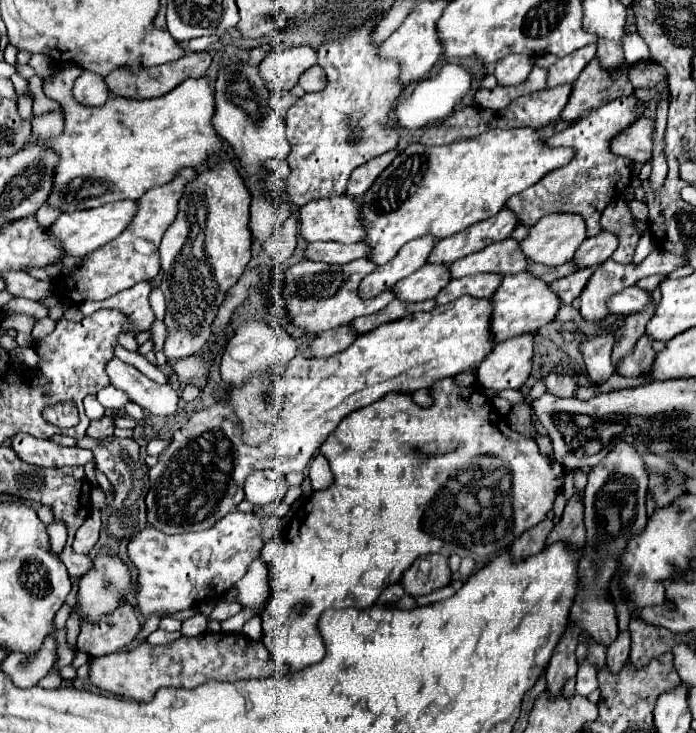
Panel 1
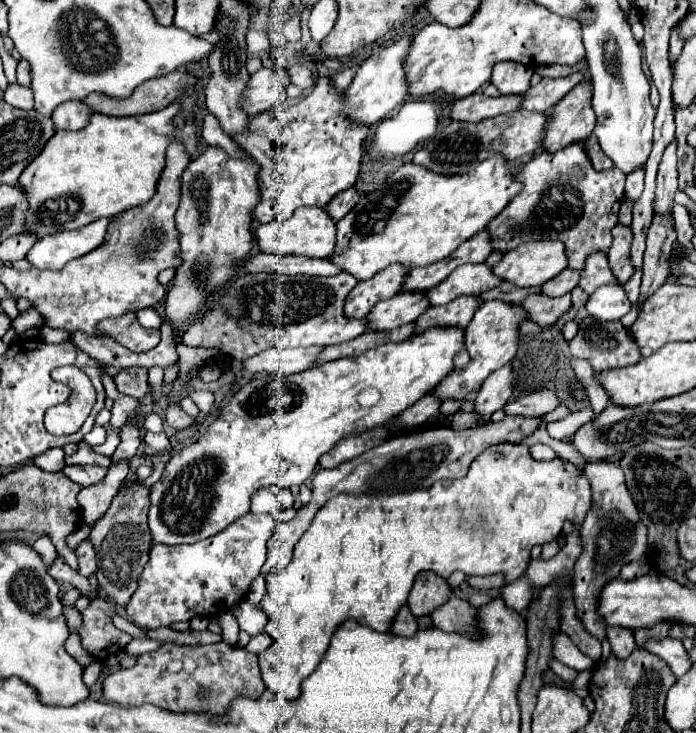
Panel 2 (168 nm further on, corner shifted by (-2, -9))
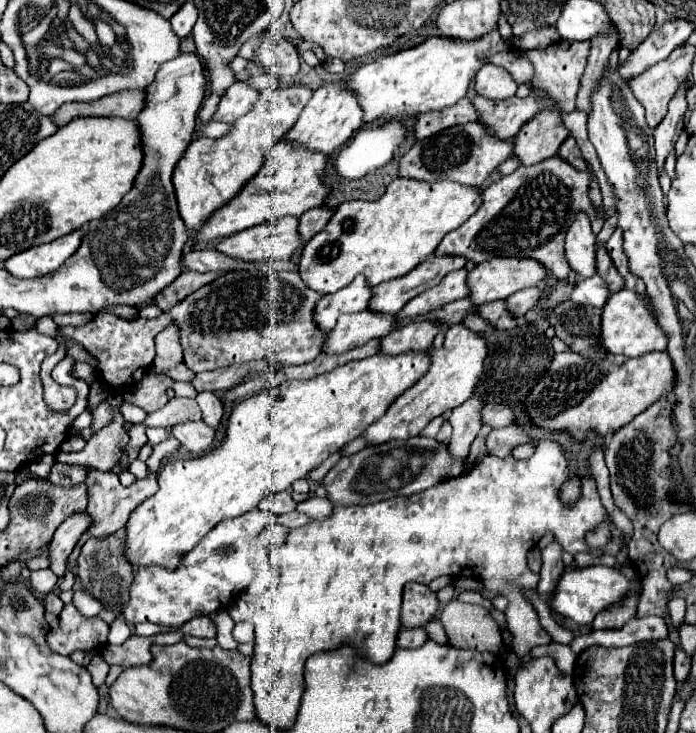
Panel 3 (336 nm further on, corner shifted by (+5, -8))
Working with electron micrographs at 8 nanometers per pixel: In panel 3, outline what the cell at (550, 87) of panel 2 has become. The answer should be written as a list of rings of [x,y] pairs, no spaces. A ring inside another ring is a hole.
[[[541,92],[529,94],[525,100],[513,96],[505,102],[489,102],[475,96],[473,106],[479,114],[477,120],[489,130],[489,134],[499,140],[507,140],[513,138],[521,126],[541,110]]]

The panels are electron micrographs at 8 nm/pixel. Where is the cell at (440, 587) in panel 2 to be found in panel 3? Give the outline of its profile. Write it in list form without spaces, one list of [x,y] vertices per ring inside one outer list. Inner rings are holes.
[[[409,582],[403,588],[403,608],[401,608],[401,626],[417,628],[425,626],[437,612],[439,600],[433,590],[425,584]]]

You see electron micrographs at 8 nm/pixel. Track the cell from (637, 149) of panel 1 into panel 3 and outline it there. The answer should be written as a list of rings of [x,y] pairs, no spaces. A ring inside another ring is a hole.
[[[569,136],[569,138],[561,144],[557,156],[563,158],[565,162],[569,162],[569,164],[571,164],[573,168],[577,168],[577,170],[587,170],[587,164],[585,164],[585,160],[583,160],[583,156],[581,156],[581,150],[579,150],[579,146],[577,146],[577,142],[575,142],[573,136]]]

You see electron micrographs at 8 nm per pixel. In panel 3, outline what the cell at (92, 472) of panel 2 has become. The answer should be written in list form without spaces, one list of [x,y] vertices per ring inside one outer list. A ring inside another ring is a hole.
[[[171,436],[167,442],[161,442],[159,446],[153,448],[153,454],[151,458],[147,460],[147,468],[149,468],[149,474],[147,478],[143,480],[137,480],[135,484],[131,484],[129,488],[123,488],[121,482],[119,482],[119,476],[113,474],[113,472],[99,472],[99,470],[91,470],[85,478],[85,484],[89,486],[89,506],[87,506],[87,514],[91,516],[91,524],[89,524],[89,536],[91,538],[107,538],[111,536],[113,532],[117,532],[119,528],[125,526],[129,514],[149,496],[153,496],[159,486],[157,486],[157,472],[159,472],[159,466],[161,466],[161,458],[169,452],[175,452],[179,448],[179,442]]]

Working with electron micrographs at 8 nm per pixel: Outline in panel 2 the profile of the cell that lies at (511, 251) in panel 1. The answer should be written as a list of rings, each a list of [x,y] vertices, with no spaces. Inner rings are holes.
[[[468,263],[454,269],[440,285],[430,289],[426,295],[432,305],[444,305],[458,295],[480,295],[502,283],[500,277],[492,273],[488,263]]]

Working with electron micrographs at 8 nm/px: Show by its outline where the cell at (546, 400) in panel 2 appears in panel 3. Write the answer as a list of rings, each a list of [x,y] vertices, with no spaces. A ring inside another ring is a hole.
[[[485,404],[481,410],[481,422],[491,428],[503,428],[509,426],[515,420],[515,414],[509,406],[501,404]]]

